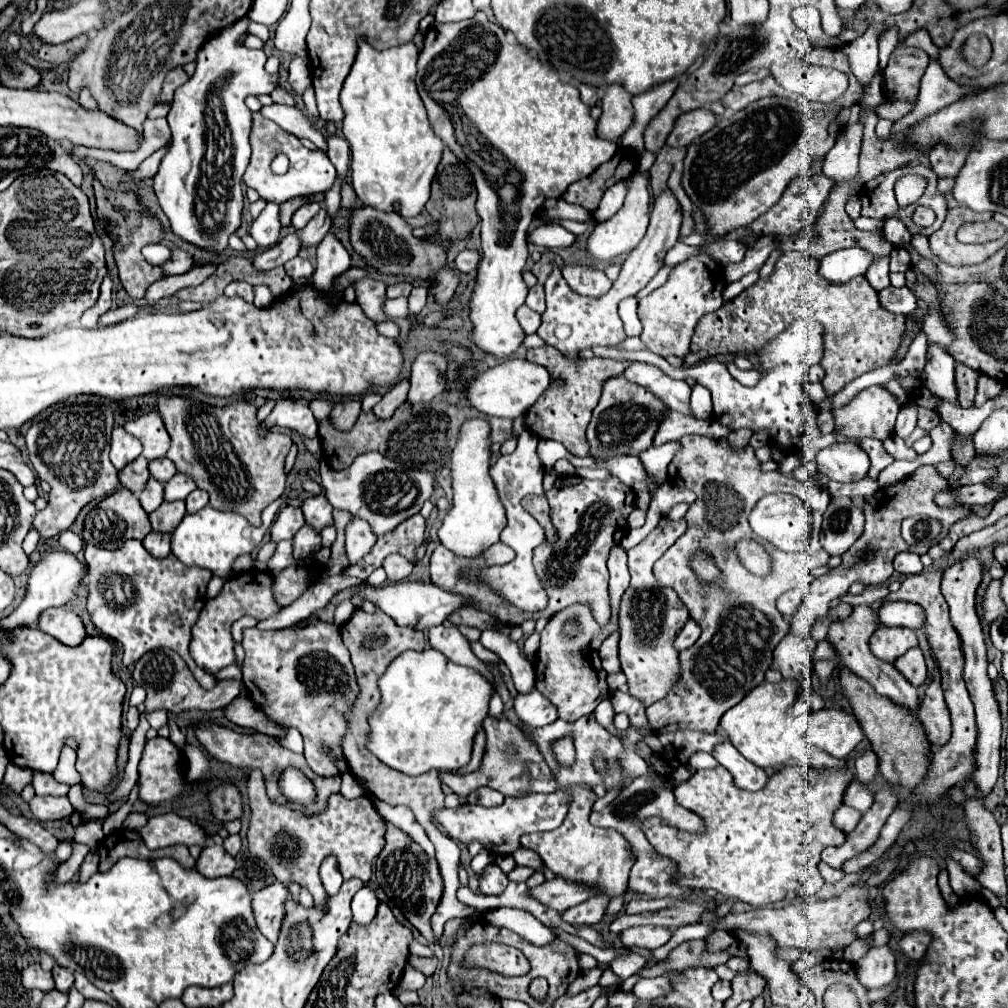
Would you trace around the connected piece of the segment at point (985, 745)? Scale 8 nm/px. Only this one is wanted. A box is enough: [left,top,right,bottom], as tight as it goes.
[941,558,1001,794]

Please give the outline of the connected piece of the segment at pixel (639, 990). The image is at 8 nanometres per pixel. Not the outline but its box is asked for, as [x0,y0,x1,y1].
[633,976,673,1000]

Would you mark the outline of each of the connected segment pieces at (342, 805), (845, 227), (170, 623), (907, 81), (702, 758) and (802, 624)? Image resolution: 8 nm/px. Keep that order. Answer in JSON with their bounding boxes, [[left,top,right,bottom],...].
[[247,772,387,910],[781,184,893,260],[85,540,217,688],[885,46,929,100],[689,752,717,770],[791,466,973,638]]

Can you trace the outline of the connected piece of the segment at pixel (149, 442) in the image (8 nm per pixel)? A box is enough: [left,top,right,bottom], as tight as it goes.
[125,412,171,460]

